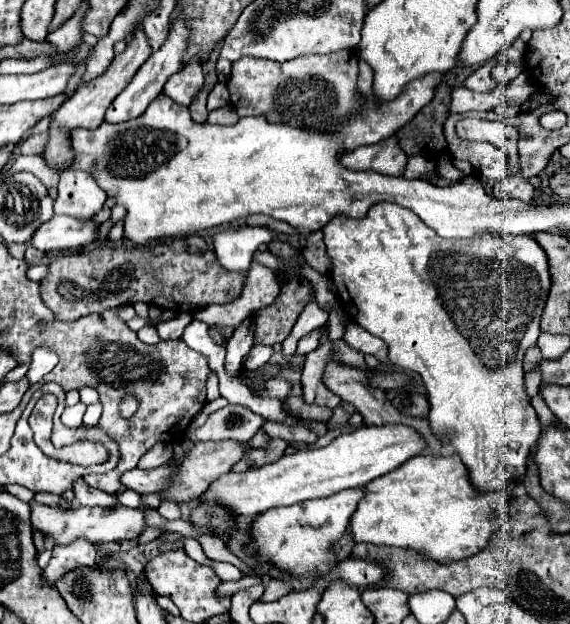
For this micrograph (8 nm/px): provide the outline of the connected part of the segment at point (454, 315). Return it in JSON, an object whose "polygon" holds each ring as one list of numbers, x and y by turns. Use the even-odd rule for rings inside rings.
{"polygon":[[376,203,364,219,336,217,322,229,322,233,324,233,326,255,332,261,330,279,334,281,336,291,338,291,340,301,342,301,340,307,348,313,348,317,354,323,362,325,362,329,366,329,368,333,372,333,372,335,376,335,388,343,388,349,390,349,388,355,396,367,406,369,406,371,414,371,422,377,424,387,428,389,428,403,430,403,428,421,430,421,430,427,434,433,438,433,438,431,440,431,440,435,444,433,448,443,462,457,462,463,466,463,474,487,478,487,480,491,492,493,492,491,500,491,508,479,524,475,526,473,526,459,528,459,532,447,536,445,536,441,542,433,536,411,530,405,526,391,524,391,524,371,522,371,524,351,530,345,534,345,538,335,540,335,540,317,542,317,542,311,544,311,544,305,546,305,546,299,550,293,548,257,546,257,544,249,538,245,538,241,534,237,526,237,526,235,512,235,512,237,482,235,478,239,442,239,436,235,436,231,426,227,410,209,398,207,394,203]]}

